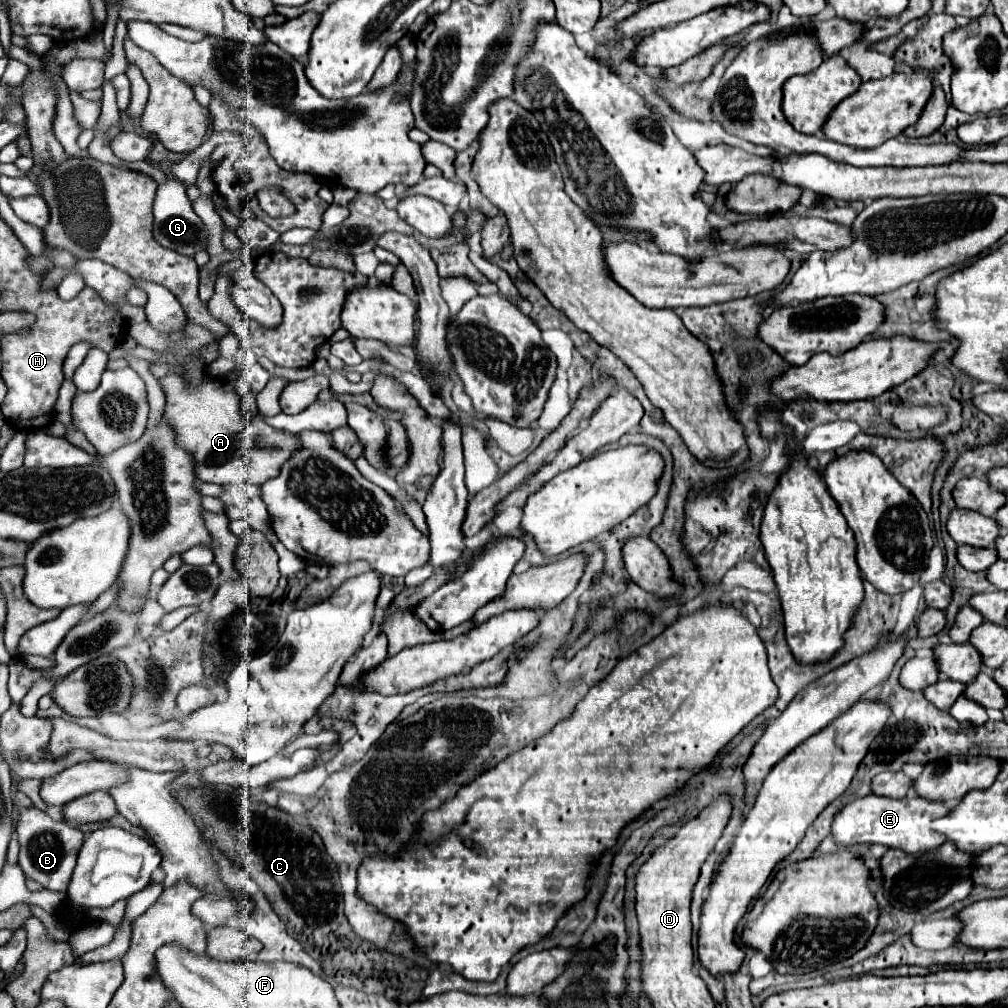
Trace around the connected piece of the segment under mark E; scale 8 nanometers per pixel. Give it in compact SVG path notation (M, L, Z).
M875 793L855 799L845 809L841 809L833 819L833 835L837 843L841 845L853 845L853 843L883 843L887 847L903 849L905 853L921 853L925 849L933 849L941 845L947 837L931 831L929 821L949 815L953 809L945 801L929 801L925 797L913 795L903 799L891 799L891 797L879 797Z

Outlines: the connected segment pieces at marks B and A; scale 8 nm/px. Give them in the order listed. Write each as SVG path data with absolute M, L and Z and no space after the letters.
M21 807L17 817L17 839L19 839L19 867L23 873L45 889L65 893L77 863L79 849L83 847L83 831L69 821L53 821L45 811L37 807Z
M167 375L161 379L161 387L167 397L165 421L175 427L177 445L187 449L195 457L195 475L205 483L251 483L263 485L277 477L285 461L301 449L301 441L295 433L273 429L257 413L251 423L245 421L241 409L241 397L233 383L219 379L205 379L197 387L185 385L181 375Z

